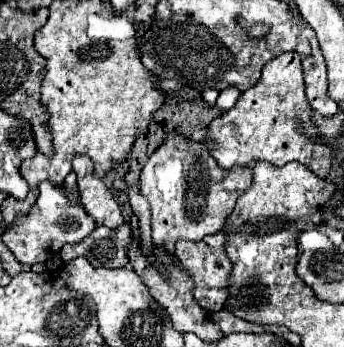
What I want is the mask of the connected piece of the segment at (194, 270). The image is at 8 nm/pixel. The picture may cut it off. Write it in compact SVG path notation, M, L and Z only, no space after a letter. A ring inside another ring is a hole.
M216 233L216 235L208 235L206 239L192 243L192 241L176 241L176 253L180 259L180 265L186 269L186 273L194 279L194 299L196 303L208 311L208 313L216 313L224 309L226 297L228 297L228 287L230 287L230 271L232 271L232 263L226 255L226 233Z

